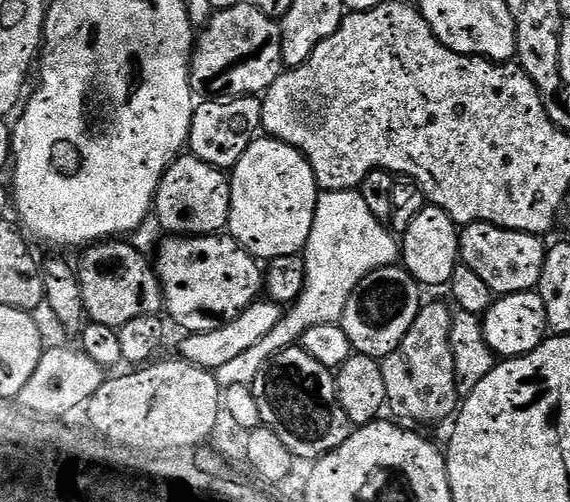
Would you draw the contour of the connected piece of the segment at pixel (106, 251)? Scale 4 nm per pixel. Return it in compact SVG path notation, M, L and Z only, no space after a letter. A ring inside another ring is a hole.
M105 240L102 242L97 242L87 247L87 249L85 249L81 254L84 254L80 258L80 266L78 264L81 298L84 301L84 313L89 319L91 319L91 321L97 322L98 324L106 324L110 328L119 330L121 326L129 324L130 320L135 320L140 316L146 316L147 314L159 315L161 311L164 310L164 293L160 287L160 280L156 277L153 263L149 261L149 259L147 262L147 260L144 259L143 252L140 250L135 250L135 248L132 247L130 243L128 243L128 240Z

